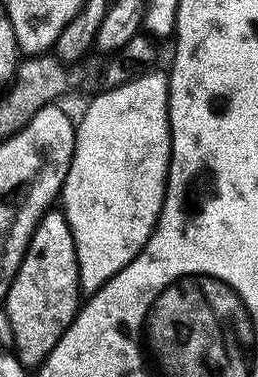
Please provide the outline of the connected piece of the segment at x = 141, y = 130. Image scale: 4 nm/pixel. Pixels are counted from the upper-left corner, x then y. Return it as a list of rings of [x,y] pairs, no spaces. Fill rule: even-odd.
[[[145,71],[133,78],[132,81],[123,83],[114,89],[98,92],[98,97],[90,103],[82,115],[81,121],[76,122],[77,134],[75,135],[75,151],[71,159],[71,167],[67,171],[67,179],[61,188],[59,198],[60,208],[65,214],[67,223],[73,228],[73,238],[77,248],[77,262],[79,263],[79,279],[81,280],[81,292],[85,295],[98,293],[105,283],[119,271],[127,268],[139,255],[139,251],[147,243],[152,235],[153,228],[157,226],[161,218],[161,208],[165,198],[165,184],[169,178],[169,156],[171,155],[171,135],[169,134],[169,78],[164,72]]]

